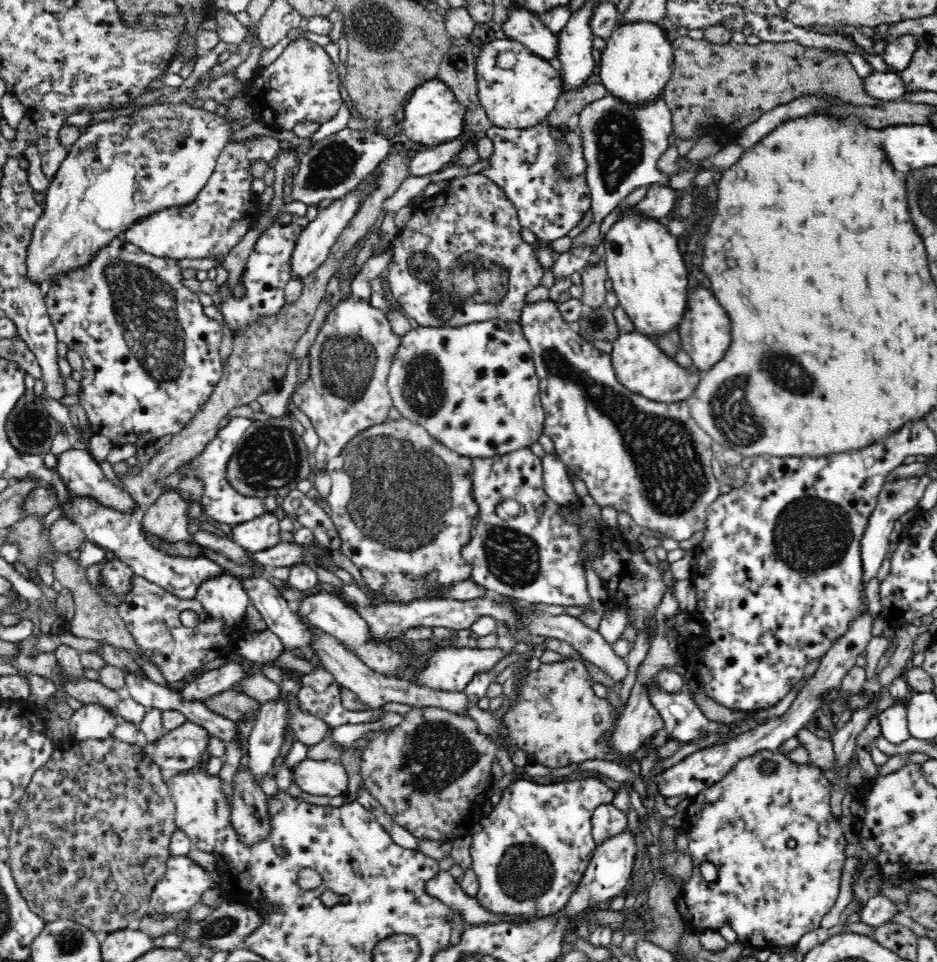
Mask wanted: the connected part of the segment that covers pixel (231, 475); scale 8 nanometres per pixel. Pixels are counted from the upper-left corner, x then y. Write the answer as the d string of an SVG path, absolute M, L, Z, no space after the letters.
M292 418L256 419L246 428L244 437L237 444L237 450L227 464L226 480L244 496L285 497L296 490L297 484L312 477L312 465L308 458L308 448L302 437L296 434Z

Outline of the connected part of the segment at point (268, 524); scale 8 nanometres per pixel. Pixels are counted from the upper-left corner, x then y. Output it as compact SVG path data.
M265 511L248 522L232 527L231 539L250 553L272 548L286 538L279 522L273 512Z

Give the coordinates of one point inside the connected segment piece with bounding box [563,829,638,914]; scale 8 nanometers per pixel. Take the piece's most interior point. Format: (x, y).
(609, 871)

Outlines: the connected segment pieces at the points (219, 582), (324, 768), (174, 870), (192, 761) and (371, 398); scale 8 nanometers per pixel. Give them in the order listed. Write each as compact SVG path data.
M234 575L208 579L198 587L195 599L208 617L220 618L224 625L239 623L248 606L248 595Z
M305 759L292 769L292 775L302 791L316 798L348 795L348 771L341 762Z
M170 856L166 862L165 874L157 881L150 898L150 908L160 915L174 914L180 910L188 910L200 903L202 894L208 888L218 887L220 873L218 870L206 871L187 856Z
M186 721L156 742L149 742L142 750L161 770L182 772L201 762L202 754L207 750L209 734L202 725Z
M348 295L344 302L334 307L336 312L329 312L319 333L309 350L309 378L299 384L291 394L290 402L294 408L302 411L312 423L319 443L313 456L316 457L317 468L325 468L329 459L340 456L342 449L357 434L371 426L389 420L388 410L392 408L392 397L387 388L389 370L401 344L401 337L394 332L384 311L372 306L370 301L355 300Z

